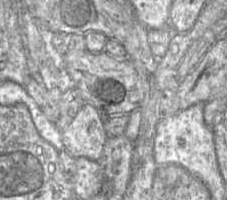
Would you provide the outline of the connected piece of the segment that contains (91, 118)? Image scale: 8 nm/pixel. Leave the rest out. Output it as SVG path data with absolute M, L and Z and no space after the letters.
M84 103L74 119L61 131L64 149L74 158L87 157L99 161L108 136L104 129L103 114L90 103Z

